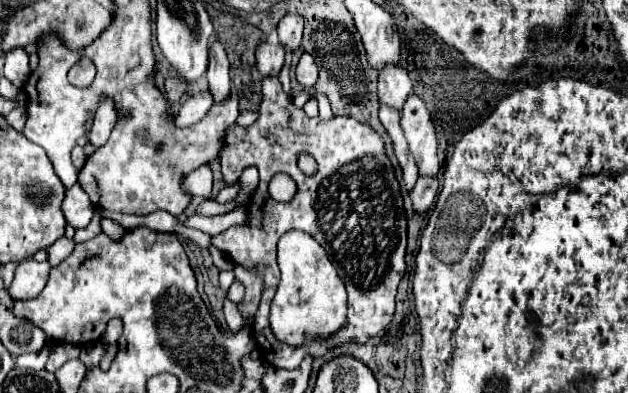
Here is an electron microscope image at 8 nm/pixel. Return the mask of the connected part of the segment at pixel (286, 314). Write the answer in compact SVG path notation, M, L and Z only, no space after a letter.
M289 230L279 238L277 244L277 262L281 268L281 282L277 288L277 294L271 302L271 328L275 332L275 336L290 346L301 346L311 341L314 337L323 338L333 336L339 328L347 323L347 292L345 292L345 284L339 278L337 270L333 268L333 264L327 258L327 252L323 250L323 246L309 234L301 232L301 230Z

